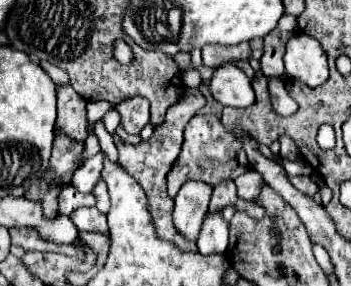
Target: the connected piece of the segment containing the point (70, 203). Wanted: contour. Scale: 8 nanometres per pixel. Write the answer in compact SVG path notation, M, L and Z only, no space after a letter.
M63 186L59 192L59 214L71 214L81 206L95 206L93 194L81 194L73 186Z

